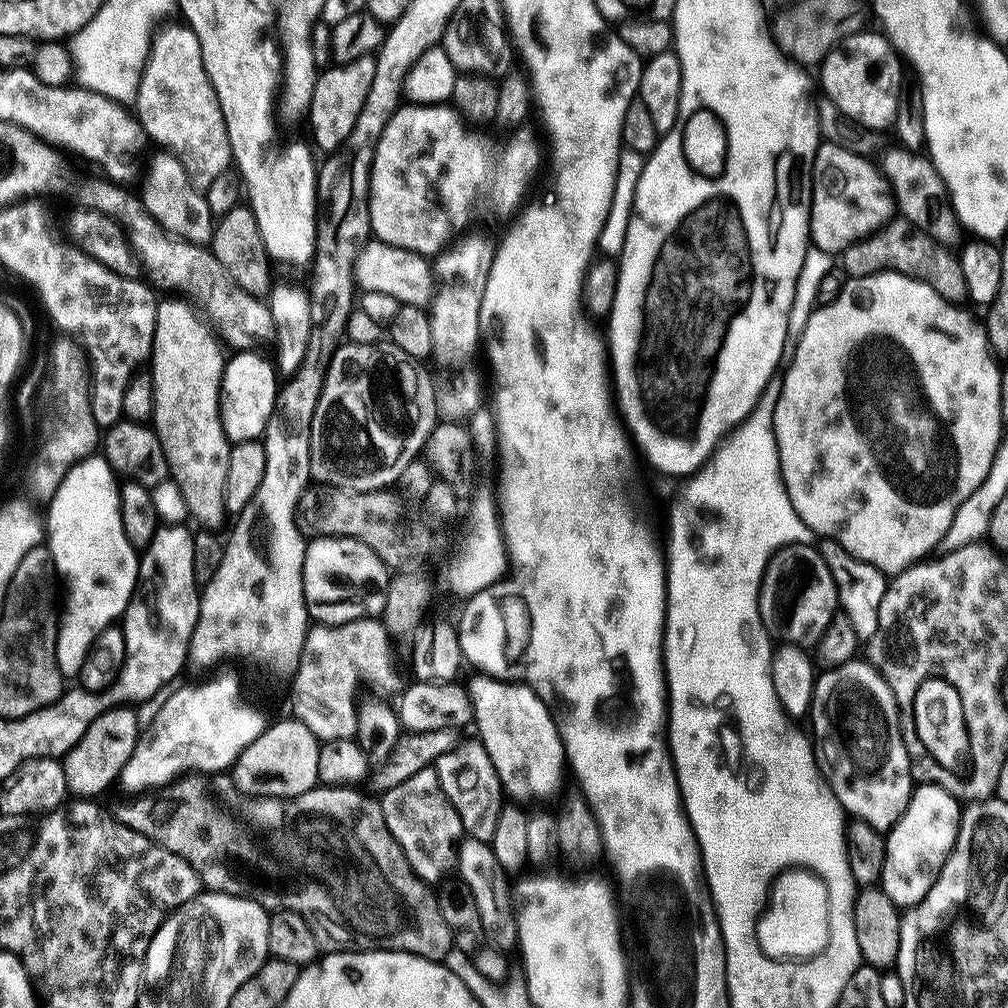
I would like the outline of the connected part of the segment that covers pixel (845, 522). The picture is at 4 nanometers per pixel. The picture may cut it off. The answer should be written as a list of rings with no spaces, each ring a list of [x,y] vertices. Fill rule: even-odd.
[[[876,272],[873,276],[845,279],[838,298],[829,304],[819,305],[810,314],[806,330],[802,330],[796,343],[794,358],[787,361],[783,369],[784,381],[780,384],[780,393],[774,396],[776,405],[772,429],[776,435],[780,473],[798,518],[802,518],[802,522],[806,522],[817,537],[837,540],[847,552],[854,554],[854,558],[870,562],[870,566],[888,578],[897,576],[905,568],[923,561],[939,549],[946,530],[950,530],[950,522],[954,522],[954,514],[958,514],[958,506],[962,506],[962,502],[966,502],[966,498],[970,498],[970,494],[982,486],[982,478],[990,474],[994,454],[1000,448],[1000,427],[1006,424],[1000,405],[1001,365],[992,354],[983,323],[977,317],[975,320],[966,309],[951,304],[942,298],[942,294],[938,294],[938,290],[906,274]]]

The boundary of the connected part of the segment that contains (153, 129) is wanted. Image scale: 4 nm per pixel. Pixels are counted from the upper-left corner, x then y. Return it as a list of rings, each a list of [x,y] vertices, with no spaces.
[[[177,22],[173,28],[164,26],[155,33],[152,51],[148,53],[148,64],[138,86],[138,94],[134,105],[134,115],[144,128],[144,135],[157,145],[157,149],[170,152],[182,162],[192,185],[205,189],[218,178],[218,174],[229,171],[233,167],[230,134],[226,126],[226,118],[222,106],[218,106],[218,94],[214,94],[214,86],[206,74],[206,66],[202,66],[202,46],[198,46],[198,38],[194,30]]]

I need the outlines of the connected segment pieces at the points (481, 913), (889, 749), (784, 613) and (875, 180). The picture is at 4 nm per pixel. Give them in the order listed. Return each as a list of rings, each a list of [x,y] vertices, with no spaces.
[[[468,836],[461,840],[460,851],[456,853],[458,873],[464,878],[466,890],[471,893],[478,906],[478,916],[482,922],[482,928],[487,943],[496,950],[515,949],[518,941],[518,926],[516,925],[516,909],[514,903],[514,888],[508,880],[509,873],[502,870],[498,858],[494,856],[491,843],[486,840],[479,840],[474,836]]]
[[[853,658],[842,666],[821,671],[812,690],[811,720],[810,732],[814,737],[816,763],[845,813],[874,826],[882,833],[895,828],[898,818],[902,818],[910,802],[914,781],[912,763],[904,745],[904,736],[900,732],[900,711],[890,686],[886,686],[880,672],[864,658]]]
[[[783,544],[768,559],[764,577],[760,583],[760,621],[769,637],[786,644],[814,646],[822,638],[826,626],[838,615],[838,594],[834,578],[821,558],[819,551],[812,544]]]
[[[821,143],[812,163],[812,213],[808,223],[811,243],[819,251],[843,253],[852,244],[875,235],[897,212],[888,179],[869,157]]]

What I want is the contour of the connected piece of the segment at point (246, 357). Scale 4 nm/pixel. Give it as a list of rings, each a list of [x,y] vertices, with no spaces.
[[[236,350],[236,352],[227,357],[224,362],[224,373],[222,374],[222,382],[220,383],[220,417],[222,418],[222,430],[226,434],[229,444],[241,444],[242,442],[250,442],[251,440],[260,440],[263,437],[264,431],[266,430],[266,422],[270,422],[270,414],[274,410],[276,405],[276,394],[278,391],[278,369],[271,359],[268,360],[264,356],[259,356],[256,352],[240,352],[244,350]]]

